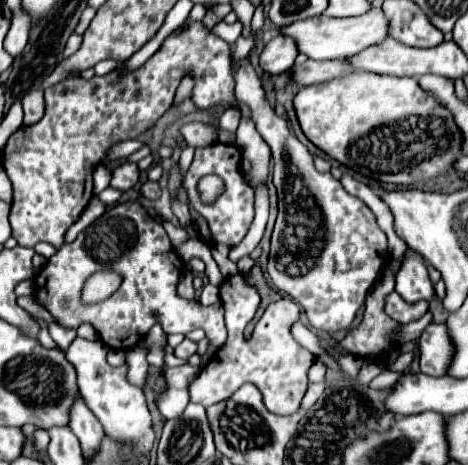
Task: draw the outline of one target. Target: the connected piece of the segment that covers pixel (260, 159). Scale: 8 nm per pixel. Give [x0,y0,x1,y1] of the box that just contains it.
[236,120,270,186]

